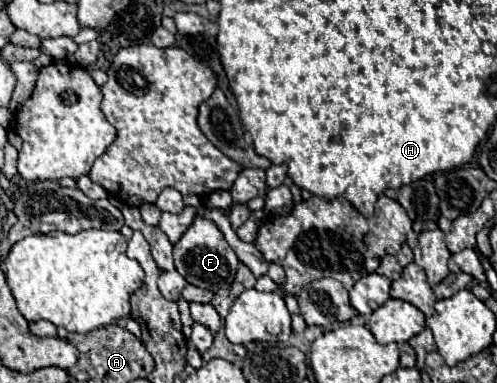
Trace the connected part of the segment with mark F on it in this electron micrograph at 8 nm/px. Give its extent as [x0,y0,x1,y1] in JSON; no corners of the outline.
[173,215,239,293]

